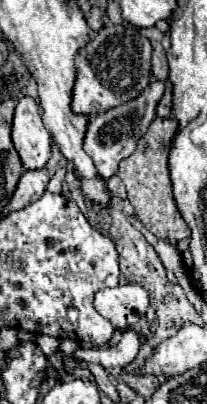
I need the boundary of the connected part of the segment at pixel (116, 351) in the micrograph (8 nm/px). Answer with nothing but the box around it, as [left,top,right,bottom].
[74,330,144,370]

